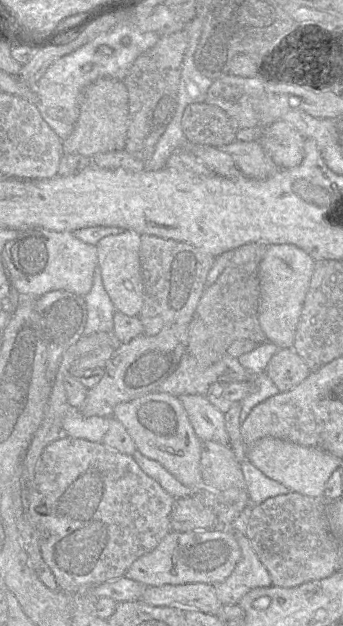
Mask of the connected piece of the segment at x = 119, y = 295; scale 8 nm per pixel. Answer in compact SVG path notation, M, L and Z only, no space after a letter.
M126 230L119 235L106 236L96 245L104 287L116 310L128 316L139 316L143 307L140 246L141 235L130 230Z

